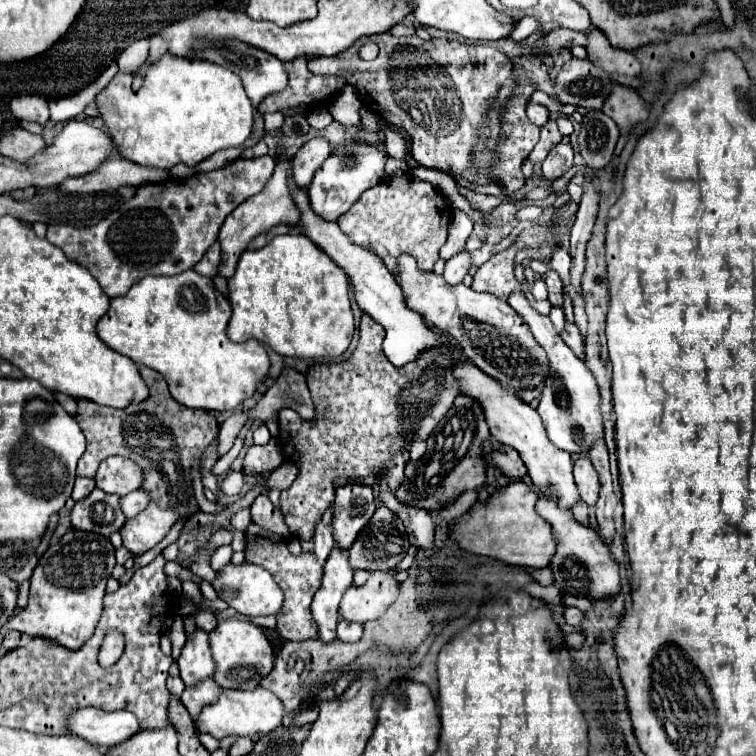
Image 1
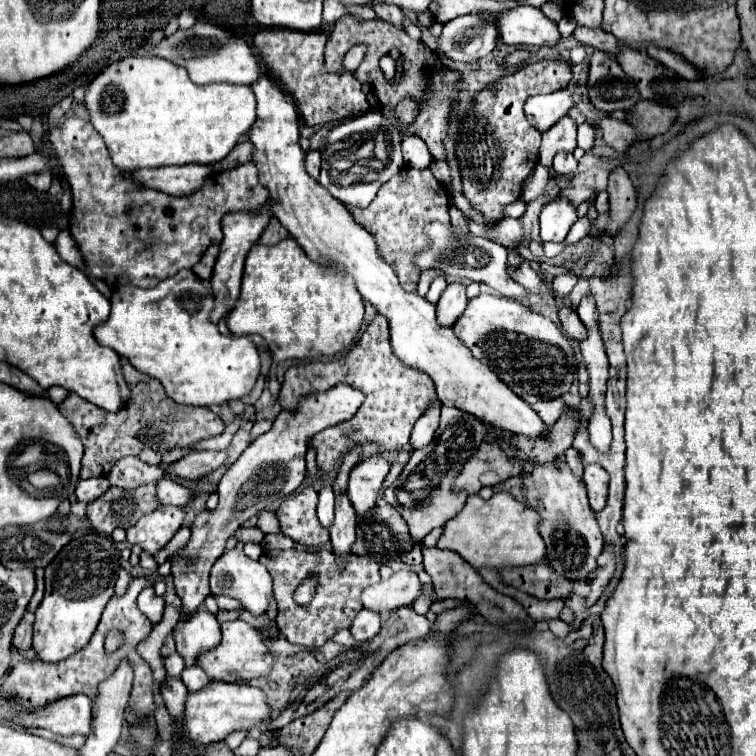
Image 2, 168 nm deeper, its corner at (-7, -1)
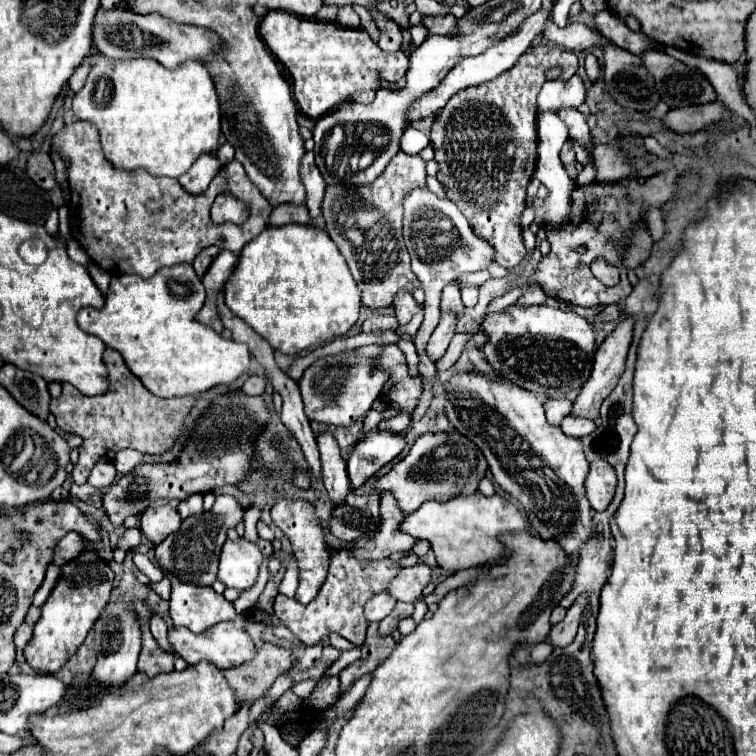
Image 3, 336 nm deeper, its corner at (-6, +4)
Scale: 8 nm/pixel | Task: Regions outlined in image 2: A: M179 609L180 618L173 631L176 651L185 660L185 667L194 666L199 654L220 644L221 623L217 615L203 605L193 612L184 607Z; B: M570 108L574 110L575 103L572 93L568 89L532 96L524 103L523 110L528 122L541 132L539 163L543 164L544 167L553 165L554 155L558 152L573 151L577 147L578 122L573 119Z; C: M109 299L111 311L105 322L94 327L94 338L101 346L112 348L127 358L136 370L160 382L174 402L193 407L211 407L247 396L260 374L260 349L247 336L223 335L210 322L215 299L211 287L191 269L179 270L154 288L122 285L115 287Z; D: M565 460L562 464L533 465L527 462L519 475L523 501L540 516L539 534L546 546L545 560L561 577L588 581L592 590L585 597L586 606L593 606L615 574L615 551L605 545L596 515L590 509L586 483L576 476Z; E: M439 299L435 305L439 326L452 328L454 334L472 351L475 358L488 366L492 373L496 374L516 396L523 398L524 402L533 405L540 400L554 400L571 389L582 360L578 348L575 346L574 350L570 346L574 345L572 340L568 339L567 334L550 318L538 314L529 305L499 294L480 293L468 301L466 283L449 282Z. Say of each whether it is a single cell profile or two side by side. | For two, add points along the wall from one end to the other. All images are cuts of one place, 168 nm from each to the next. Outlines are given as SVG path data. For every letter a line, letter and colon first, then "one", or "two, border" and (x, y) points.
A: one
B: two, border (570, 114), (564, 115), (541, 133)
C: one
D: two, border (605, 545), (596, 558), (596, 566), (587, 576), (587, 580)
E: two, border (468, 301), (459, 315), (452, 328)

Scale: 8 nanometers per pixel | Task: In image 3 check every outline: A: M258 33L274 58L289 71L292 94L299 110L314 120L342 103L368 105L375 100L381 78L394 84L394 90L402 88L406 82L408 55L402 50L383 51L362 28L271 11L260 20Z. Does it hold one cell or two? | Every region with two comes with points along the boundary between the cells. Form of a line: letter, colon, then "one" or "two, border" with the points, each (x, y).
A: one

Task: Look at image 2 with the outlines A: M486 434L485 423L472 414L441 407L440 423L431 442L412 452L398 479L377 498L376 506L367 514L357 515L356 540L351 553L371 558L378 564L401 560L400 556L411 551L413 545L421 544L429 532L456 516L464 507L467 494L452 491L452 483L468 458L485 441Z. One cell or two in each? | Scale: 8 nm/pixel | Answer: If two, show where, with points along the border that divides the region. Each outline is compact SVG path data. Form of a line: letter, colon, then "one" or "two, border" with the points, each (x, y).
A: two, border (382, 496), (406, 523), (408, 537), (413, 544)

